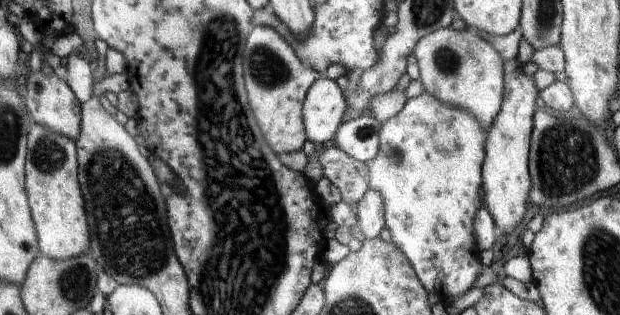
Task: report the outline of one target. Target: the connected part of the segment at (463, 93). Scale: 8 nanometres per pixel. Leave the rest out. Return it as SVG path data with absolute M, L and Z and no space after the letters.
M437 29L418 40L413 54L418 63L420 83L426 92L440 103L472 113L484 127L490 127L501 111L505 95L505 63L490 41L480 39L476 29L472 31L472 35L466 35L461 29Z

